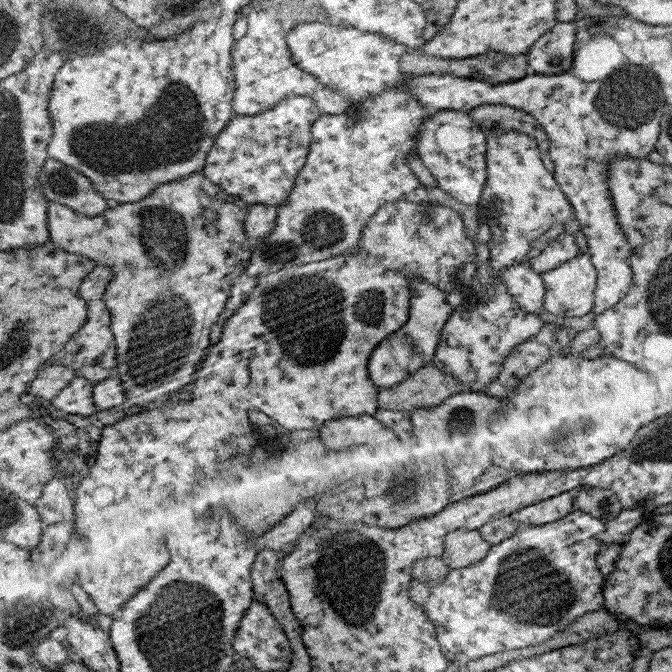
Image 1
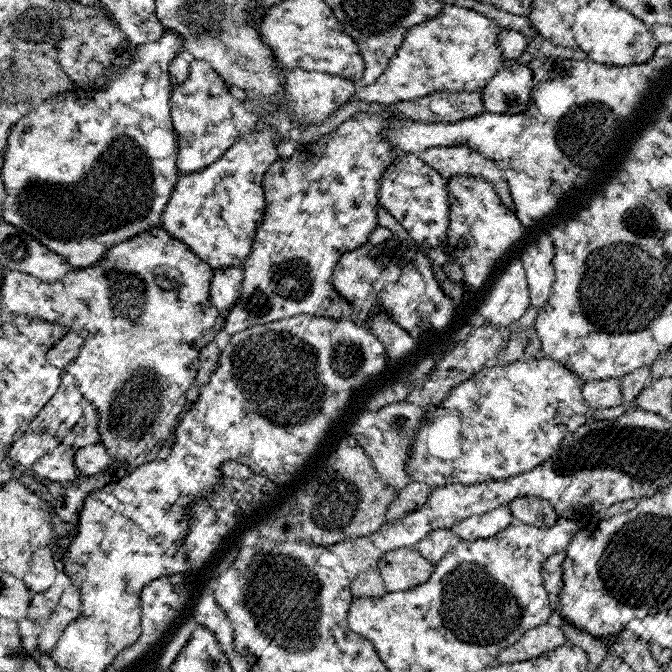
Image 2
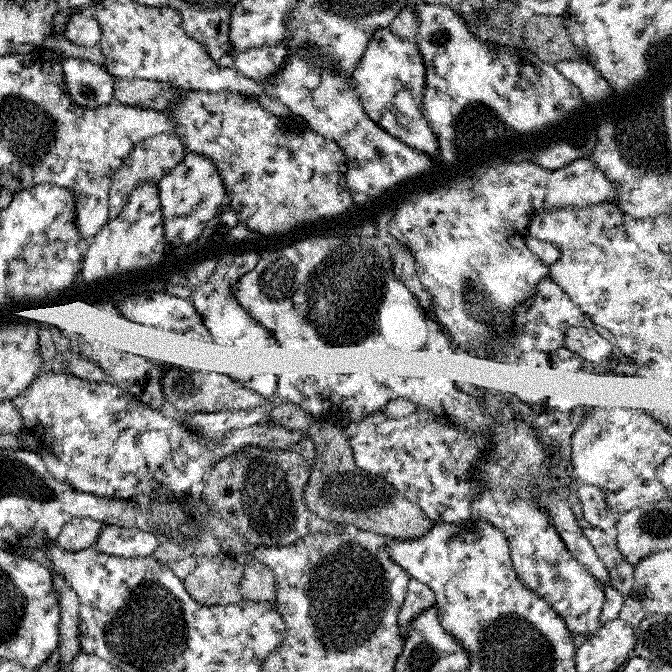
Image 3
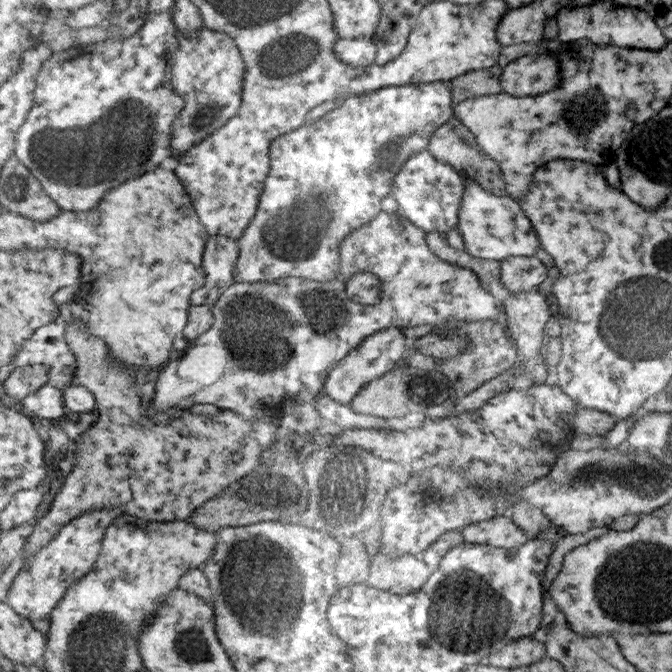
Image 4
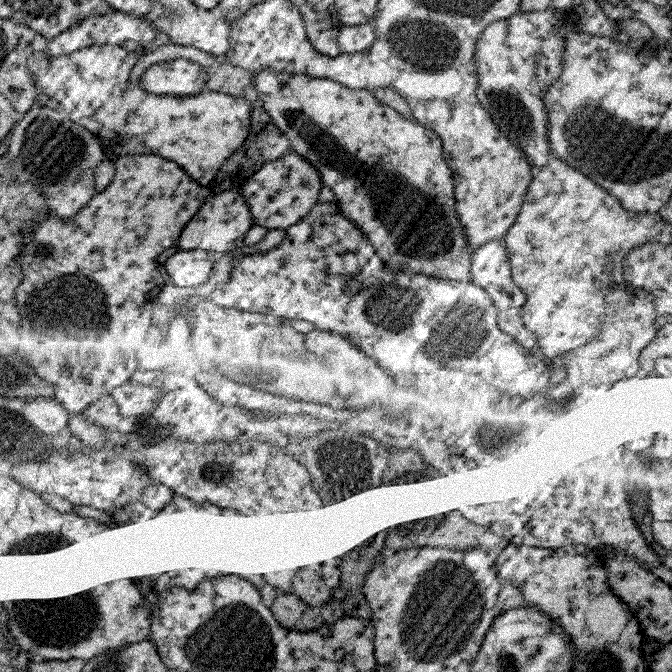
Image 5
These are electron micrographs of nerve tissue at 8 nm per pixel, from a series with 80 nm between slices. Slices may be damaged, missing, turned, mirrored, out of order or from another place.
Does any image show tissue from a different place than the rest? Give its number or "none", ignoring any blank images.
none

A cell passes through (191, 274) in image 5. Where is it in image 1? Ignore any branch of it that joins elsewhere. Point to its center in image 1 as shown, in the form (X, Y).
(565, 248)

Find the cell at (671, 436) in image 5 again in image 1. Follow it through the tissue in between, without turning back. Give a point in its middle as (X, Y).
(78, 399)

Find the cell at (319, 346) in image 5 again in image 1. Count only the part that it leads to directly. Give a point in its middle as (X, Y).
(415, 345)

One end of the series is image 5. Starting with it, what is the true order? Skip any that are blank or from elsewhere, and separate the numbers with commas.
5, 4, 3, 2, 1

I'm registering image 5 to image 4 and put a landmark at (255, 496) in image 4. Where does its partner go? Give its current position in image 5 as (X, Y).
(446, 523)

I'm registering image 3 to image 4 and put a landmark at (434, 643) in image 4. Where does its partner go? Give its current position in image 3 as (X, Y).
(180, 659)

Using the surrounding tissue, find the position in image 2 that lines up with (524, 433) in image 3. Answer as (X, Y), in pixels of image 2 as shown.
(112, 497)

